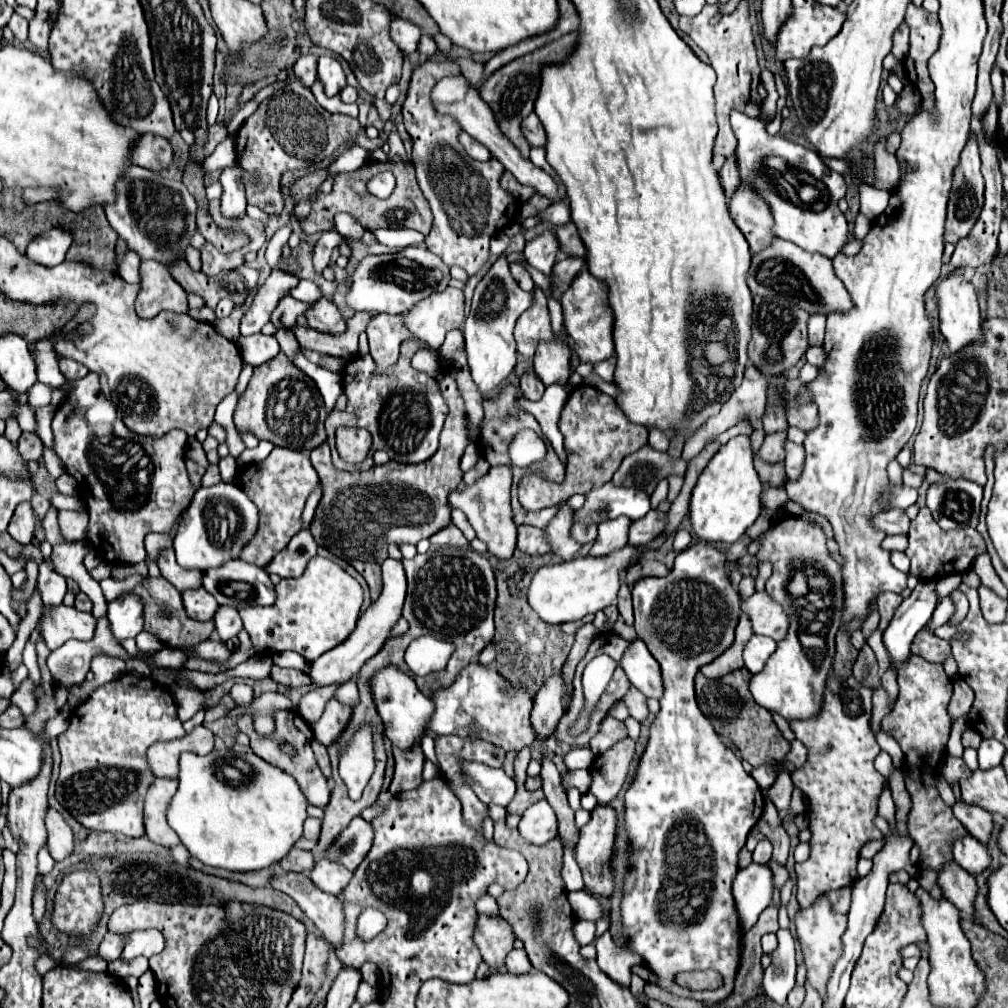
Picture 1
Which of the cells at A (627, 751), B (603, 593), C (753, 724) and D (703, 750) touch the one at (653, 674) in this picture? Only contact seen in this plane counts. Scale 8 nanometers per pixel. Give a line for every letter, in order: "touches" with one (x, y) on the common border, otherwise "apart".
A: apart
B: apart
C: apart
D: touches (657, 663)

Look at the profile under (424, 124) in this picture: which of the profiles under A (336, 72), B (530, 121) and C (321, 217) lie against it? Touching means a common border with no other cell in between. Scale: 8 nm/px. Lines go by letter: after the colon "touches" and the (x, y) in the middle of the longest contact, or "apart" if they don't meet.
A: apart
B: apart
C: touches (431, 213)

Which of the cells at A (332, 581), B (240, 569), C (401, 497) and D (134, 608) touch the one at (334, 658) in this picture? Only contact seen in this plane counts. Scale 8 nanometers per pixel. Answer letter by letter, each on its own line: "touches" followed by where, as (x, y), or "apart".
A: touches (338, 643)
B: apart
C: touches (382, 580)
D: apart

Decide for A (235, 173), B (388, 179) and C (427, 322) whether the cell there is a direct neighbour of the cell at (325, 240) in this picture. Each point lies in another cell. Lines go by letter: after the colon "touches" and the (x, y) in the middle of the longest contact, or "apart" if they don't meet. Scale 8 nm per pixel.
A: apart
B: apart
C: apart

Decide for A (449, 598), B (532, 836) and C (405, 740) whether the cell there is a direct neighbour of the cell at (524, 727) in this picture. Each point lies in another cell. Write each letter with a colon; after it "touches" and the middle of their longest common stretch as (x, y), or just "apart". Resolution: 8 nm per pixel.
A: touches (454, 679)
B: apart
C: touches (430, 715)

